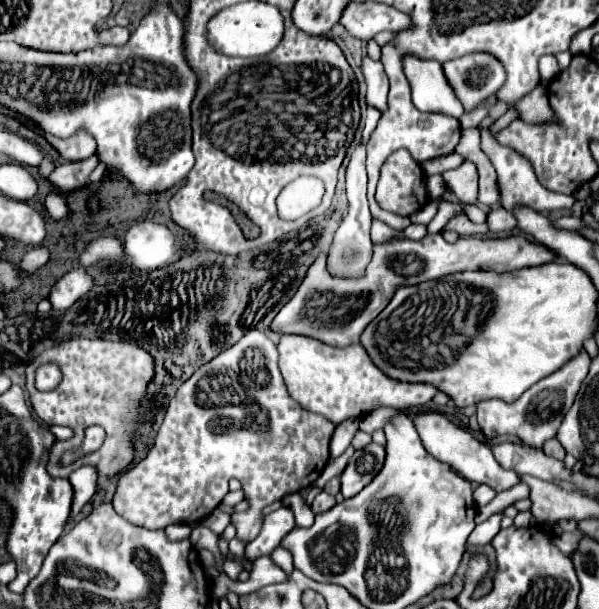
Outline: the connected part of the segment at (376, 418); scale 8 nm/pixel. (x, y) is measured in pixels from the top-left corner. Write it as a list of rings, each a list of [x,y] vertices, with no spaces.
[[[376,408],[376,410],[372,410],[370,414],[366,414],[366,416],[360,420],[360,430],[372,434],[374,430],[380,430],[392,414],[394,414],[392,408]]]

